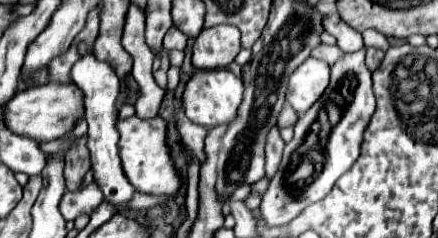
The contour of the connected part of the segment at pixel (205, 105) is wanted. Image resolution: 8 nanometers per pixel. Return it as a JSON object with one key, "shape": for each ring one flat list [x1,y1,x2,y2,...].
{"shape":[[198,70,186,84,182,102,186,118,200,126,218,126,226,124,230,120,236,120,238,108,242,104,244,96,244,84,240,78,236,78,230,70]]}

